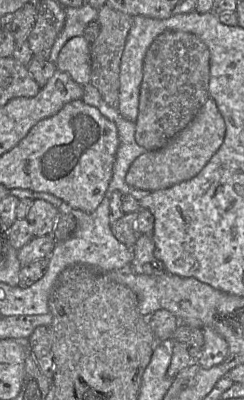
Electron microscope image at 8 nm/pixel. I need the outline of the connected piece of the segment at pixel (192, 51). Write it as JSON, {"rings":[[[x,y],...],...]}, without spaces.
{"rings":[[[165,31],[146,51],[140,85],[135,141],[147,151],[164,148],[195,118],[209,98],[210,52],[196,35]]]}

